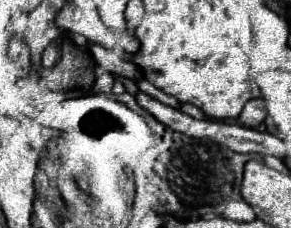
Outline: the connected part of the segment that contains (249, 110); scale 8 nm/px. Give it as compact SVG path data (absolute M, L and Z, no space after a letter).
M262 97L258 99L250 99L246 105L244 105L244 111L240 115L240 123L246 125L246 127L258 127L264 123L266 119L266 103L262 101Z

